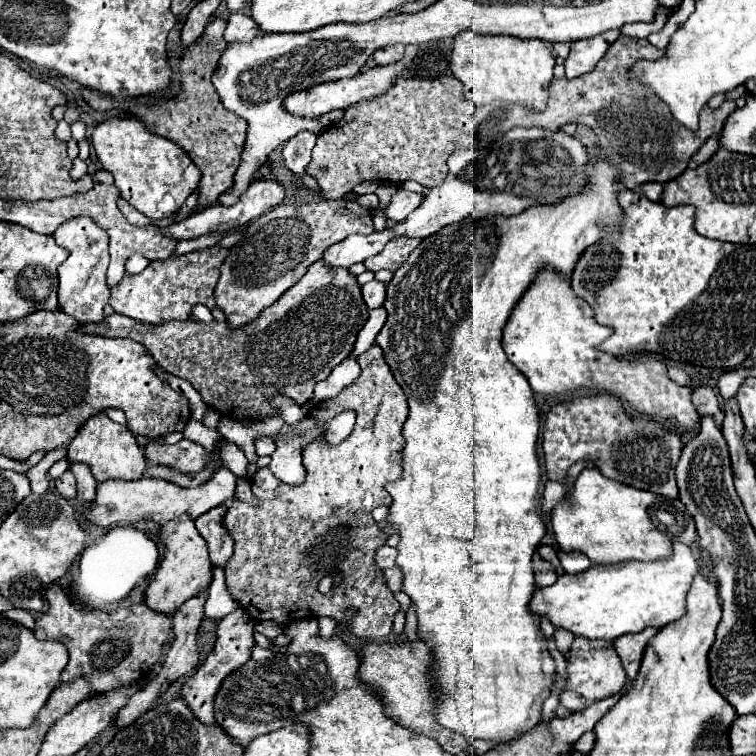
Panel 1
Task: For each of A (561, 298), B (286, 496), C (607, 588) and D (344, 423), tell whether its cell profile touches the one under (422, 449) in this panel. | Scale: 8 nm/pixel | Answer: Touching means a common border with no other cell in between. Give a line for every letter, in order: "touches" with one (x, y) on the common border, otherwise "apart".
A: touches (508, 320)
B: touches (402, 425)
C: touches (530, 603)
D: apart

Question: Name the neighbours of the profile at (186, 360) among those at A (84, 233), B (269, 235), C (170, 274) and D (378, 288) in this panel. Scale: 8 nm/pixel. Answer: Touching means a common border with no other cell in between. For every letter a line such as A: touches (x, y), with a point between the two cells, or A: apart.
A: touches (93, 322)
B: touches (274, 301)
C: touches (149, 322)
D: touches (363, 298)

